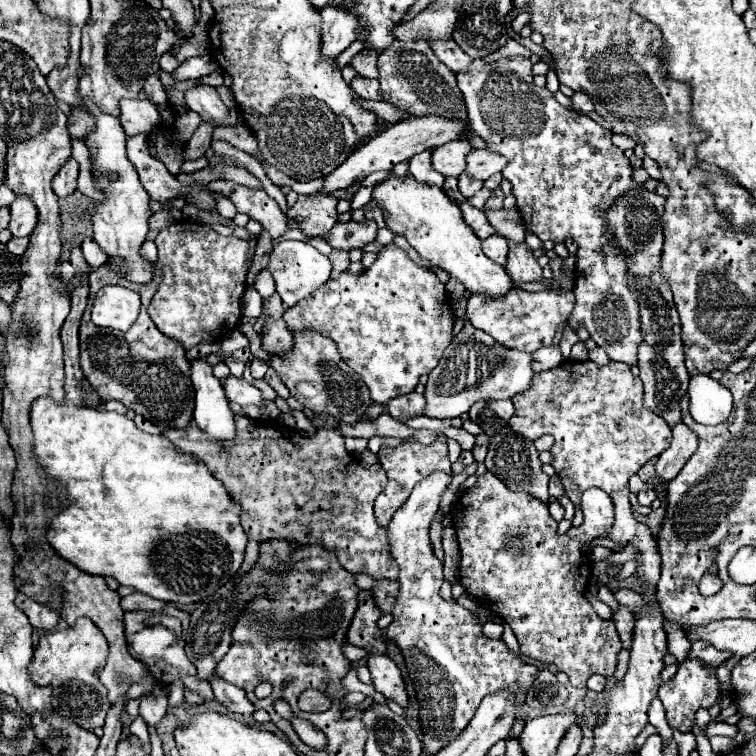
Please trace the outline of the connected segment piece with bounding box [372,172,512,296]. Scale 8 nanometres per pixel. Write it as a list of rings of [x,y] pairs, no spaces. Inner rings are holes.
[[[390,172],[388,180],[376,184],[372,198],[384,212],[386,228],[394,234],[406,236],[410,246],[432,264],[444,268],[452,278],[458,278],[466,284],[470,294],[488,294],[504,296],[512,290],[512,280],[500,264],[490,260],[480,246],[480,238],[464,222],[460,206],[454,204],[442,188],[432,188],[428,184],[416,182],[412,176],[398,178]]]

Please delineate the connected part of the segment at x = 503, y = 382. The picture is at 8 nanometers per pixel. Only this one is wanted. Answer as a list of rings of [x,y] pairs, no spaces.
[[[468,320],[460,334],[452,340],[452,344],[444,350],[442,360],[430,372],[424,398],[426,406],[422,416],[428,418],[458,418],[468,412],[476,400],[500,400],[512,398],[518,392],[524,392],[530,386],[532,378],[532,356],[518,350],[508,350],[492,336],[482,330],[476,330]]]

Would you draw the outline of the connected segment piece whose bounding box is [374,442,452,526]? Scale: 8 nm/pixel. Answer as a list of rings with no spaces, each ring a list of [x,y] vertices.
[[[402,442],[396,448],[382,448],[378,452],[380,464],[388,474],[388,484],[386,488],[378,494],[376,502],[374,502],[374,514],[380,526],[388,526],[388,520],[392,520],[394,512],[408,500],[412,488],[424,480],[426,476],[430,476],[436,470],[444,470],[444,472],[452,472],[452,464],[448,460],[448,448],[444,442],[434,442],[434,444],[420,444],[420,442]]]

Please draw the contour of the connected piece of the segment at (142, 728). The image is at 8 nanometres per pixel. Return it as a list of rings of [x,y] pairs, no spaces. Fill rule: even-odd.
[[[140,716],[132,722],[132,726],[130,726],[130,732],[134,734],[134,736],[140,736],[140,740],[146,744],[146,742],[150,742],[150,734],[148,734],[148,726],[144,724],[144,720],[140,720]]]

